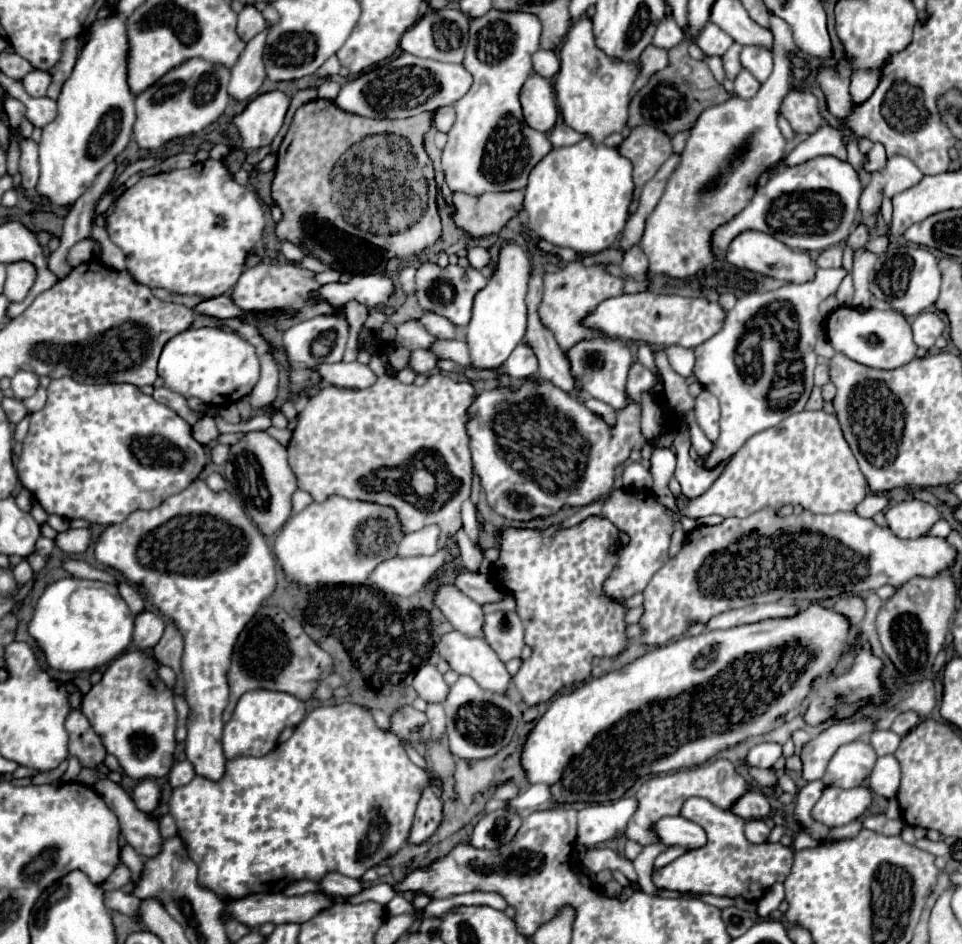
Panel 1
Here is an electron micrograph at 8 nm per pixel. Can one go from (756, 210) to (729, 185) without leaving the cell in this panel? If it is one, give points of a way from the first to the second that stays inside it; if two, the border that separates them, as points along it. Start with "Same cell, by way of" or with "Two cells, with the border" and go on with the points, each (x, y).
Two cells, with the border (724, 254), (715, 251), (713, 235), (720, 226), (731, 222), (748, 206), (756, 193), (757, 187)

